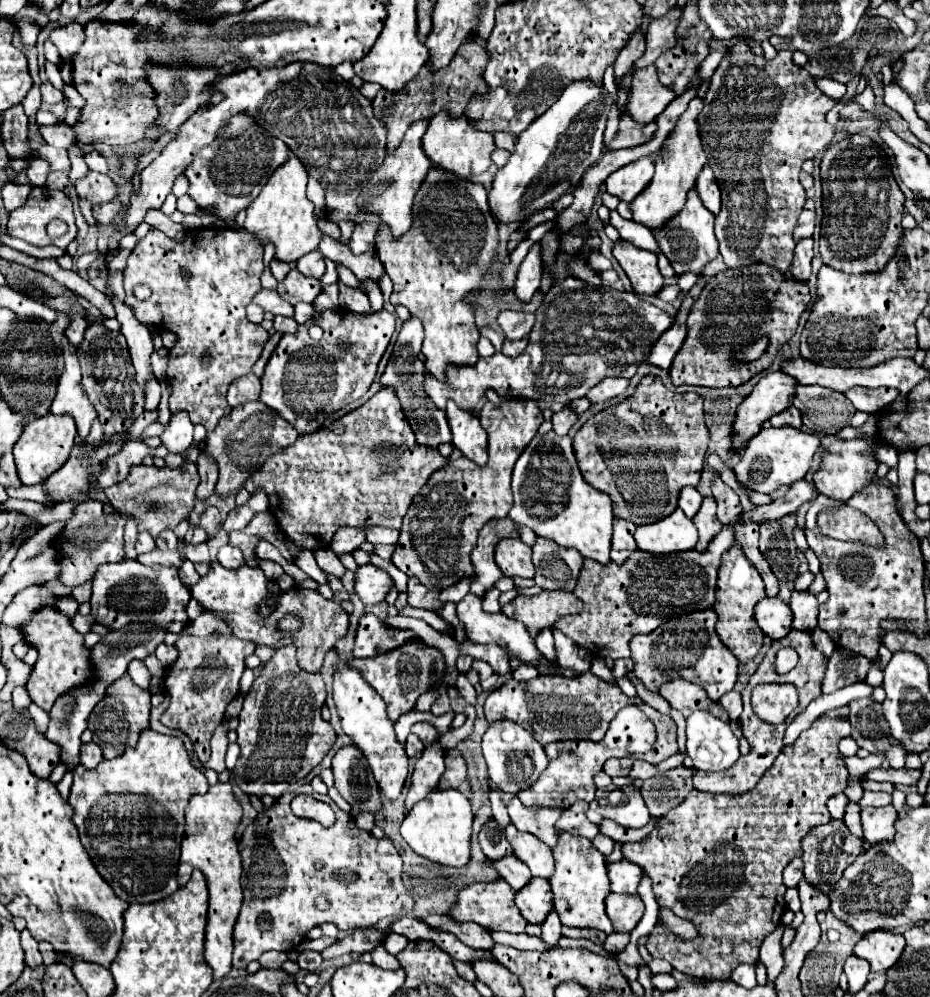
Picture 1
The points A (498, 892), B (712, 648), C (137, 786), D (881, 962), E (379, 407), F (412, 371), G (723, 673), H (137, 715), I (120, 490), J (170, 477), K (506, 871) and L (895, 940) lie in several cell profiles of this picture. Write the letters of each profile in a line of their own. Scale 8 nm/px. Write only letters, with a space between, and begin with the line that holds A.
A
B G
C
D L
E
F
H
I J
K

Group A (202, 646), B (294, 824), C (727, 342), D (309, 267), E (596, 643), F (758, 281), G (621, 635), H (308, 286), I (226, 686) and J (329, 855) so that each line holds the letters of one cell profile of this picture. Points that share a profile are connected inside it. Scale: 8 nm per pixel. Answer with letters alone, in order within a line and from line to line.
A I
B J
C F
D
E G
H

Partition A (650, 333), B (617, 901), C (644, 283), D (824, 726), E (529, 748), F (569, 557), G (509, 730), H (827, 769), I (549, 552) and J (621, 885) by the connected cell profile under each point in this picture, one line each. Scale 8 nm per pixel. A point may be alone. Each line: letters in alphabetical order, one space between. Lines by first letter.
A
B
C
D H
E G
F I
J

